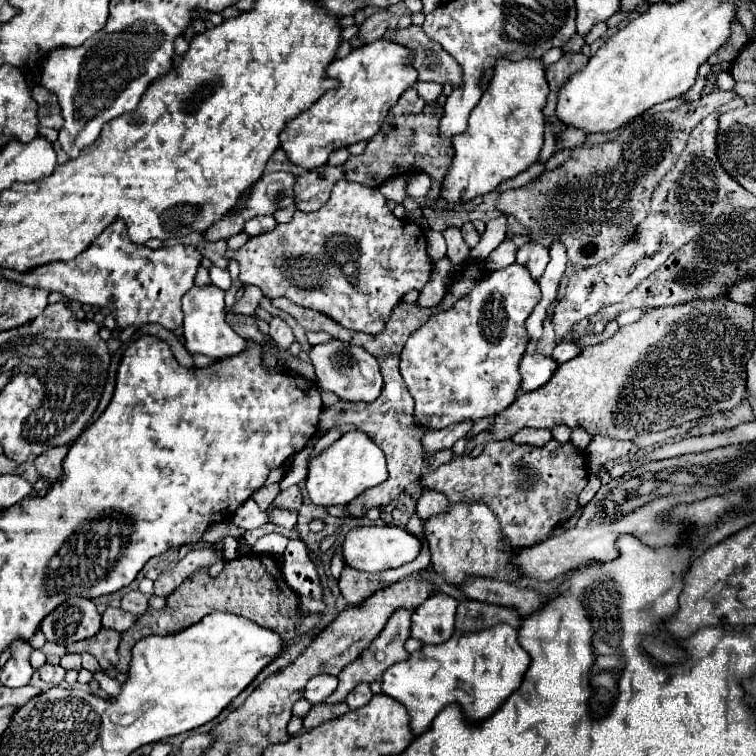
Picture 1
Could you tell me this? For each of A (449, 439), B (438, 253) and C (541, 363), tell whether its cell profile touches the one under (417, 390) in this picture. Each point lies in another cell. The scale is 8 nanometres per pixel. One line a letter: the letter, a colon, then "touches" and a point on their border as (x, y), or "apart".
A: touches (449, 425)
B: apart
C: touches (520, 372)

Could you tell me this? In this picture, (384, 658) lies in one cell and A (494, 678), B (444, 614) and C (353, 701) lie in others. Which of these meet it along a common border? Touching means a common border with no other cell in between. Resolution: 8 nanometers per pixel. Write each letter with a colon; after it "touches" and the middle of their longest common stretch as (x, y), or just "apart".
A: touches (394, 664)
B: touches (410, 622)
C: touches (355, 687)

